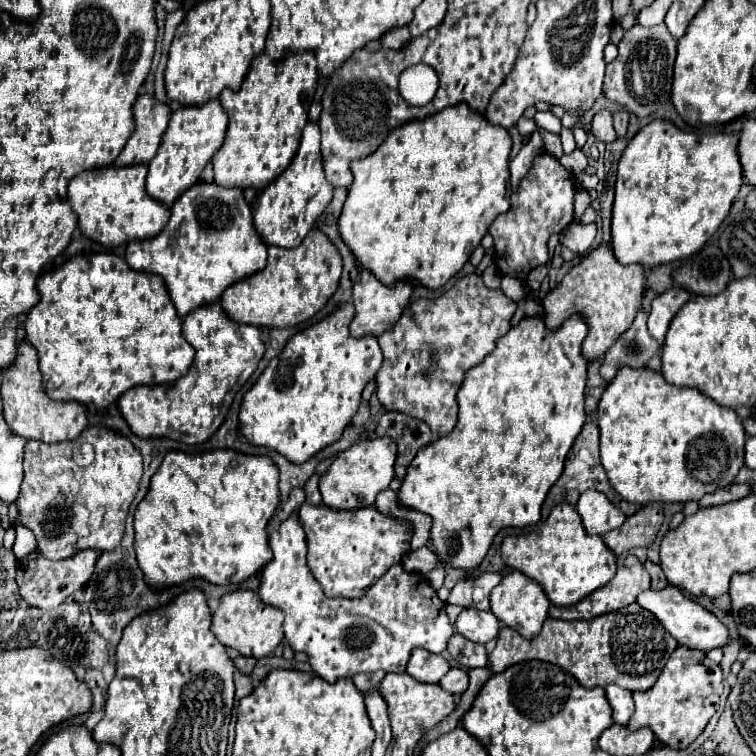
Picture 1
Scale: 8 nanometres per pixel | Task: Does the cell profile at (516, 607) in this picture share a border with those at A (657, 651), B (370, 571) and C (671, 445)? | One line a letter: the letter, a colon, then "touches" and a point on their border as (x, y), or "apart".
A: touches (522, 635)
B: apart
C: apart

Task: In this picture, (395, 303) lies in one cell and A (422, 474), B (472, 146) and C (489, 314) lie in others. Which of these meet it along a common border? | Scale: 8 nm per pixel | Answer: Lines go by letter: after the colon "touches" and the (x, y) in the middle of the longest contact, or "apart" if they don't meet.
A: apart
B: touches (385, 283)
C: touches (395, 323)

